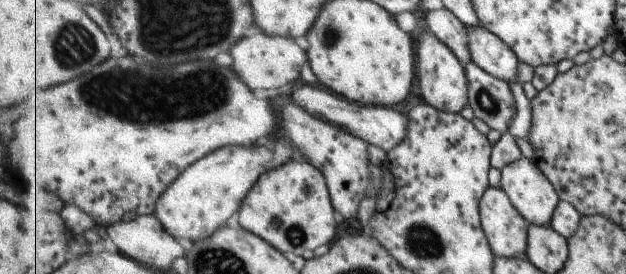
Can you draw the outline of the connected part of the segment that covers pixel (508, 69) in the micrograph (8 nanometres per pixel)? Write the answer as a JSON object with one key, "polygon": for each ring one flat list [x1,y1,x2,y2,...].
{"polygon":[[482,24,468,28,468,39,472,60,483,70,509,84,517,81,520,60,503,39]]}

